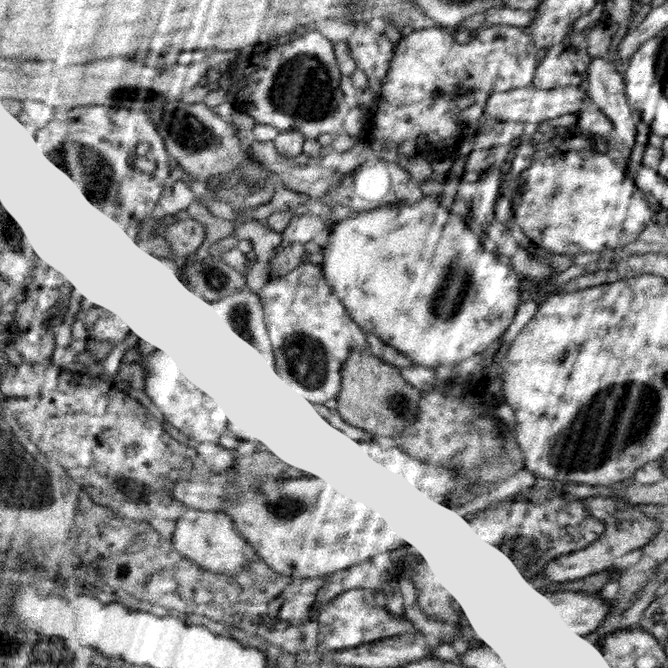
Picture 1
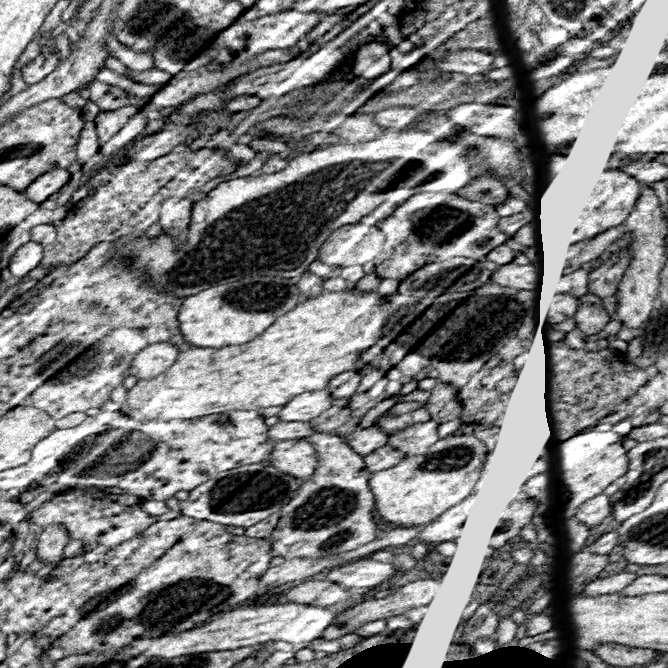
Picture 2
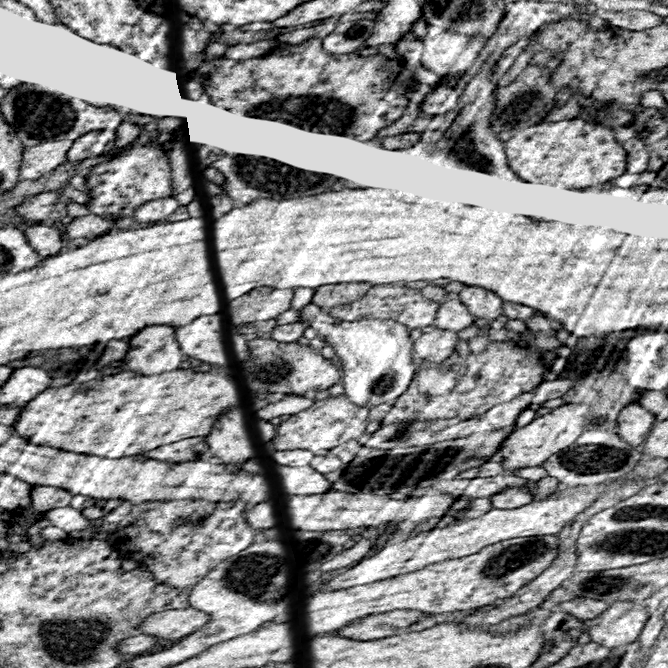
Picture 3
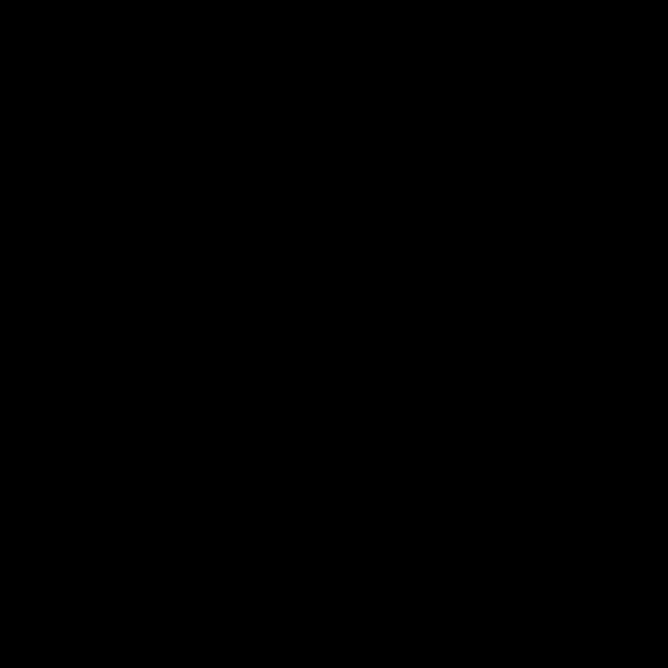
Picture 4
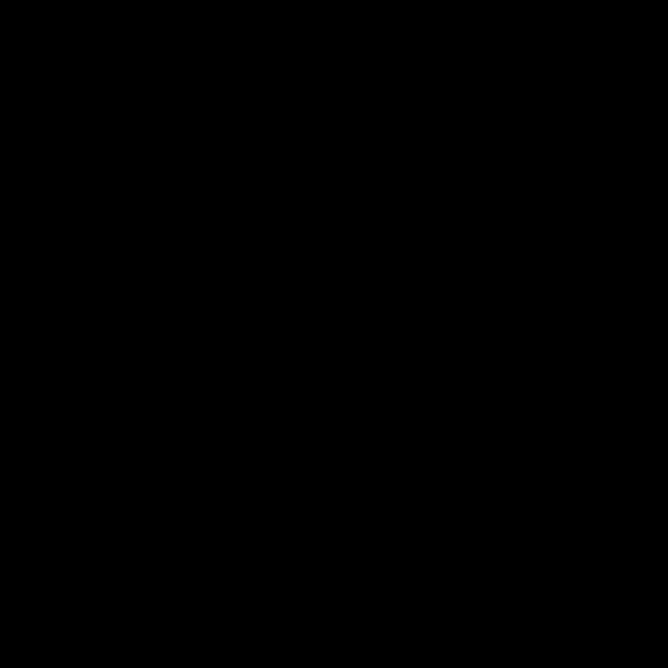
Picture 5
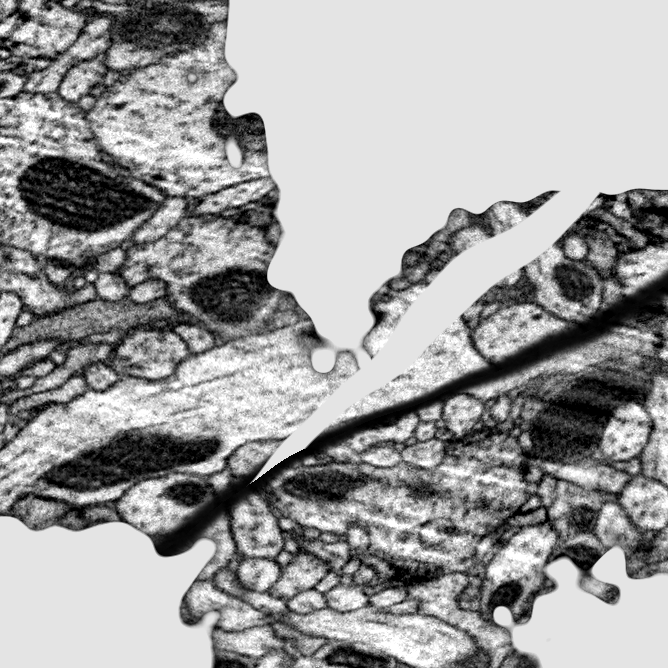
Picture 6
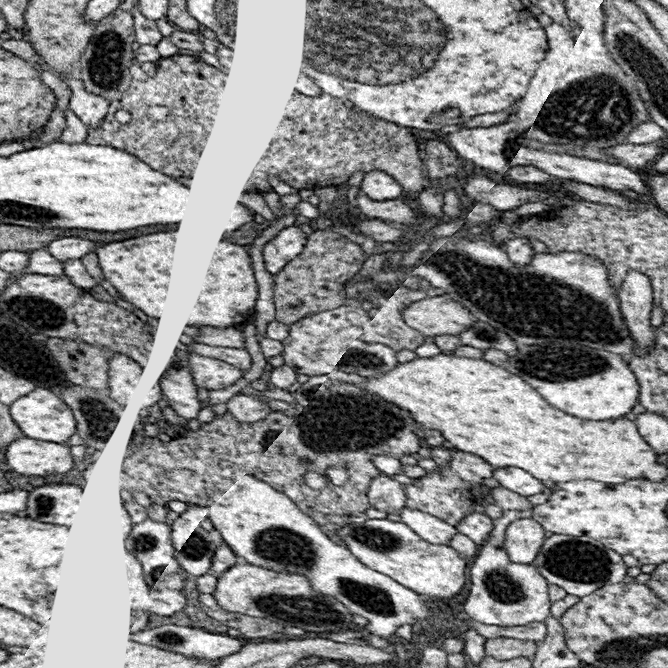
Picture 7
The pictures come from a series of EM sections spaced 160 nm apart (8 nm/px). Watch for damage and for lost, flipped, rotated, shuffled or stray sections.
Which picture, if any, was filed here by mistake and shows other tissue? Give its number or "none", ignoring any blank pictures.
1

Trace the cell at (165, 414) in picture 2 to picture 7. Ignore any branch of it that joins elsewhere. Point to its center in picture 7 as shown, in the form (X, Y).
(481, 408)

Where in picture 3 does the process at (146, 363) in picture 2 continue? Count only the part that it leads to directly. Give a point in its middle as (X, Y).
(151, 353)

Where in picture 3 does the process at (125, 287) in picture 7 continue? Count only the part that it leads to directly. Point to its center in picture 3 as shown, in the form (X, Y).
(568, 155)

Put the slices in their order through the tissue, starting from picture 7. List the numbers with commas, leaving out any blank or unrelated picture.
7, 2, 6, 3

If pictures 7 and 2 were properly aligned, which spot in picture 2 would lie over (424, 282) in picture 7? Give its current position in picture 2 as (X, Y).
(366, 205)

